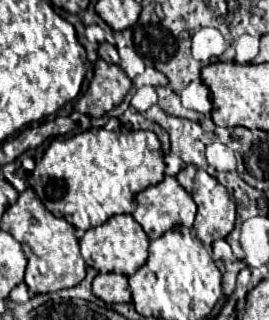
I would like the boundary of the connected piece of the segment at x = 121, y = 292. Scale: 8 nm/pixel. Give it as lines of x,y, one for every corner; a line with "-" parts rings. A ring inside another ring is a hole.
99,274
93,280
93,294
107,304
131,302
131,288
123,274

